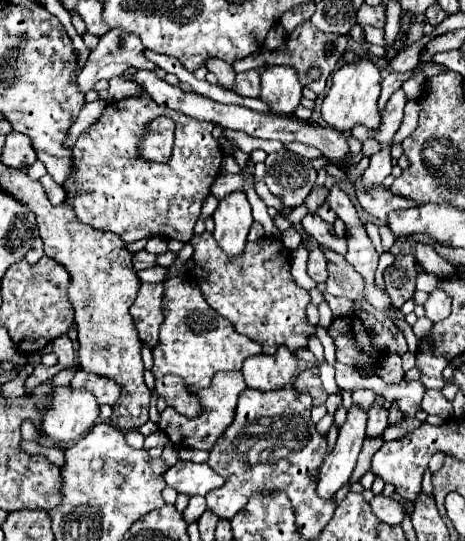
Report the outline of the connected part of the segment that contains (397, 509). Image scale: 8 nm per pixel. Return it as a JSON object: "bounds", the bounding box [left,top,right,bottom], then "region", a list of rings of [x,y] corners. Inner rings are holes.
{"bounds":[370,495,404,525],"region":[[[376,495],[372,501],[370,501],[370,507],[372,507],[372,513],[388,523],[388,525],[400,525],[402,519],[404,519],[404,509],[402,505],[392,499],[392,497],[386,497],[386,495]]]}

